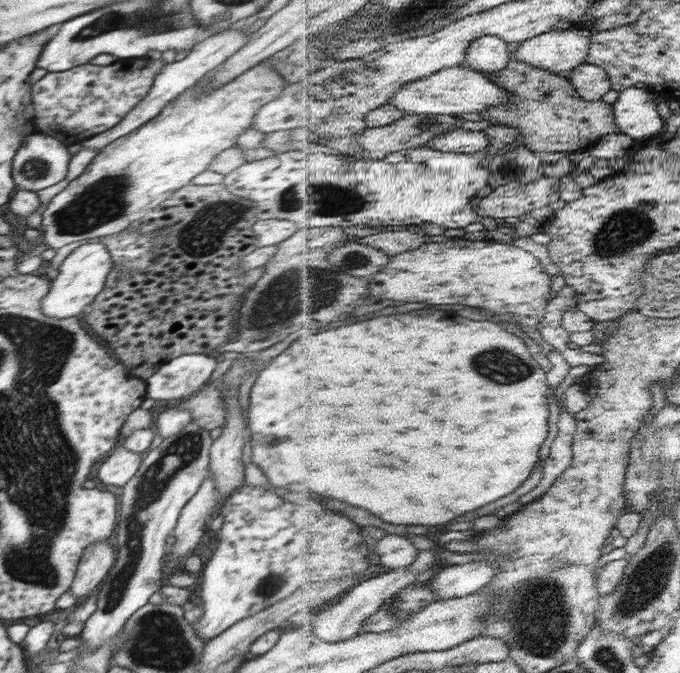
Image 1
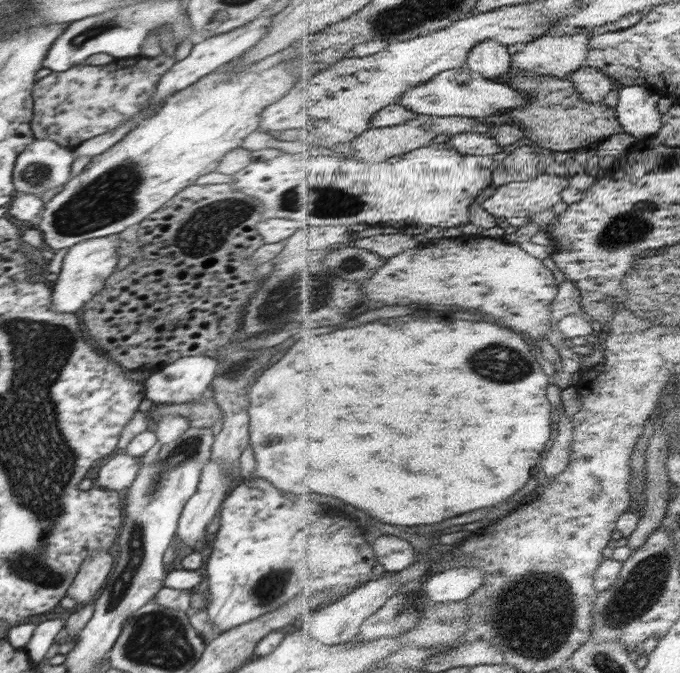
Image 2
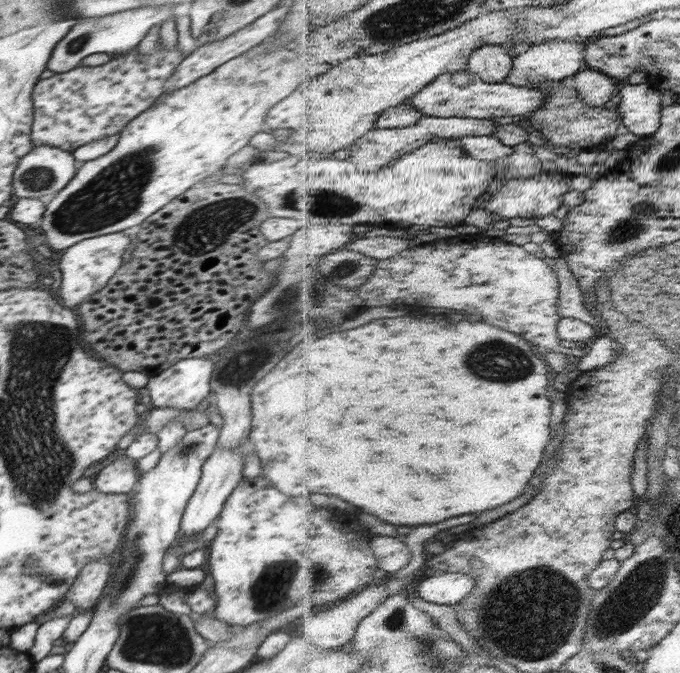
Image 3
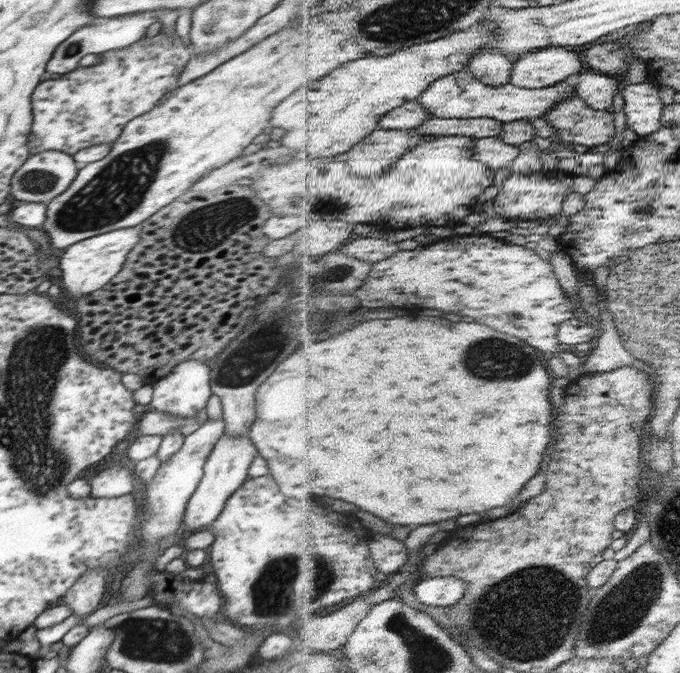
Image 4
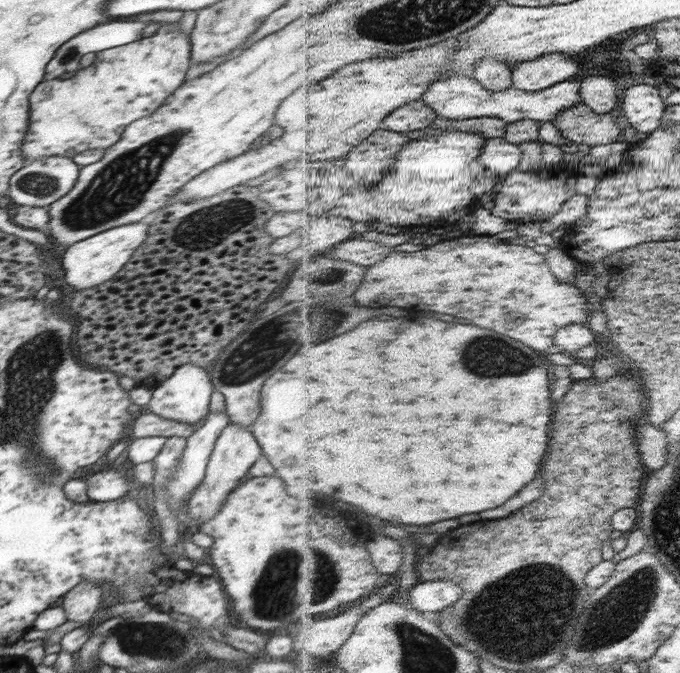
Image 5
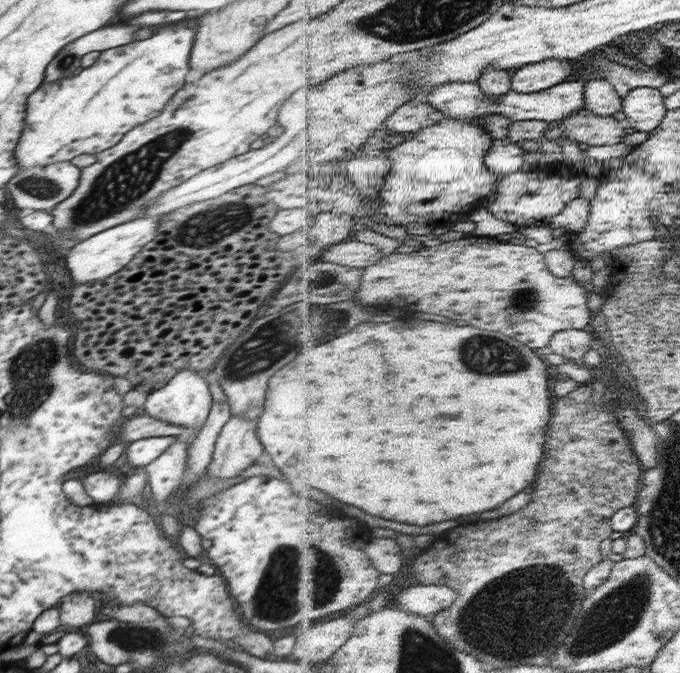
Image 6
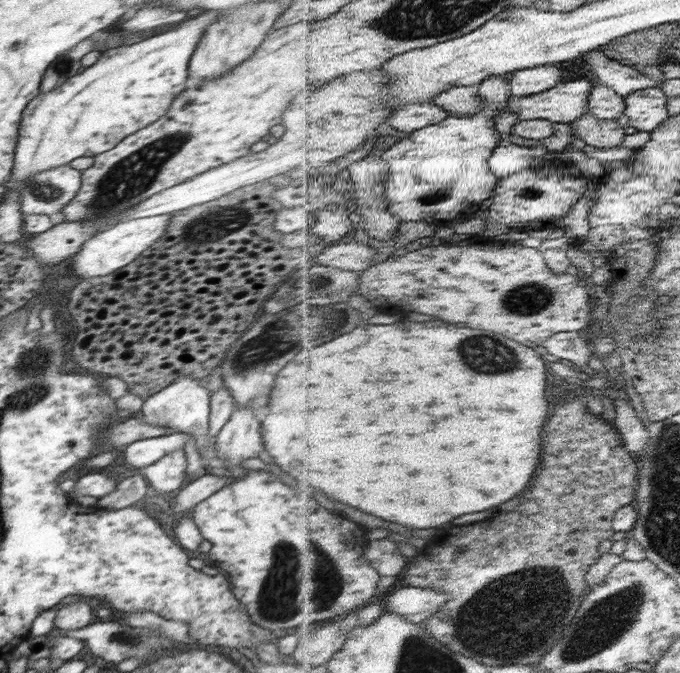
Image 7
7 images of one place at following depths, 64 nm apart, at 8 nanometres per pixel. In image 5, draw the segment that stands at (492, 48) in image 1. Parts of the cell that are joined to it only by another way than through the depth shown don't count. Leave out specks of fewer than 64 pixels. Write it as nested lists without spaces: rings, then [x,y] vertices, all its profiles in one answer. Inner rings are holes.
[[[494,56],[478,59],[476,78],[492,91],[504,91],[513,86],[514,65]]]

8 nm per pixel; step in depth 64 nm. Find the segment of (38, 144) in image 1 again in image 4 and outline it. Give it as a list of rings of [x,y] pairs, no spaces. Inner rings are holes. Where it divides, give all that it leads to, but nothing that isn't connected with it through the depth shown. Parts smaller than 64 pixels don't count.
[[[46,150],[34,153],[23,162],[19,170],[11,179],[10,199],[26,202],[42,202],[48,204],[56,196],[68,189],[68,186],[76,179],[80,165],[73,160],[73,156],[62,151]]]

